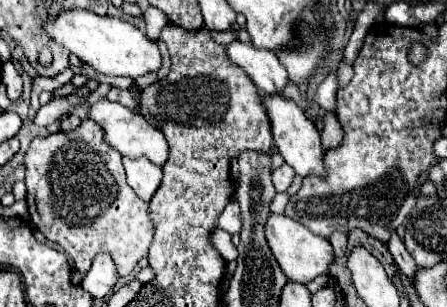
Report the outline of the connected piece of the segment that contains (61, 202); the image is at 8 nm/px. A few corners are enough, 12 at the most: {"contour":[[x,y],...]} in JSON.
{"contour":[[101,126],[35,138],[33,224],[77,286],[107,252],[129,276],[155,234]]}

